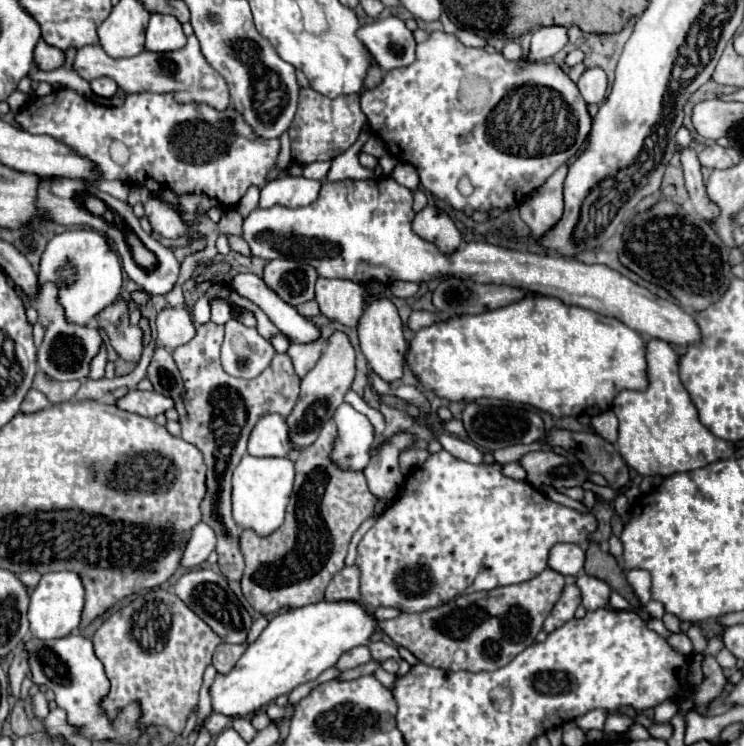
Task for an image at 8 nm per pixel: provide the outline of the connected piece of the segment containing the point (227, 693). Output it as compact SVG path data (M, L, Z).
M318 601L298 609L288 609L286 613L276 615L270 619L268 627L260 633L260 637L246 649L246 653L238 659L234 669L228 675L216 675L214 685L210 687L212 693L212 711L224 713L230 717L246 717L262 709L264 705L272 703L278 695L288 695L294 687L314 681L324 669L336 665L342 653L354 649L358 645L368 645L372 633L378 629L378 619L358 601Z

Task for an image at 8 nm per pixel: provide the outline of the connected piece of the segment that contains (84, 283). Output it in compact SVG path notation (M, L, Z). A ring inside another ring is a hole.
M92 229L66 231L48 241L46 249L40 255L38 269L38 287L44 283L54 283L58 289L58 303L64 307L64 315L74 325L92 325L96 315L112 305L120 293L122 285L122 265L114 249L110 249L108 239ZM70 263L74 267L74 281L66 281L60 273L62 267Z

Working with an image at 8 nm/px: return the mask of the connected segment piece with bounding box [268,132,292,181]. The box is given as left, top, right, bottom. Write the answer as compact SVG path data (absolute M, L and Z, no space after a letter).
M284 132L280 139L281 149L278 156L276 167L268 174L268 181L276 179L290 164L291 157L291 141L288 132Z

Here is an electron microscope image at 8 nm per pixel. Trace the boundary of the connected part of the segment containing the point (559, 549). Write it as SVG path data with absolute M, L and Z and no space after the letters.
M558 543L550 549L550 559L548 559L548 567L562 573L562 575L578 575L584 569L584 551L578 545L566 545L566 543Z

